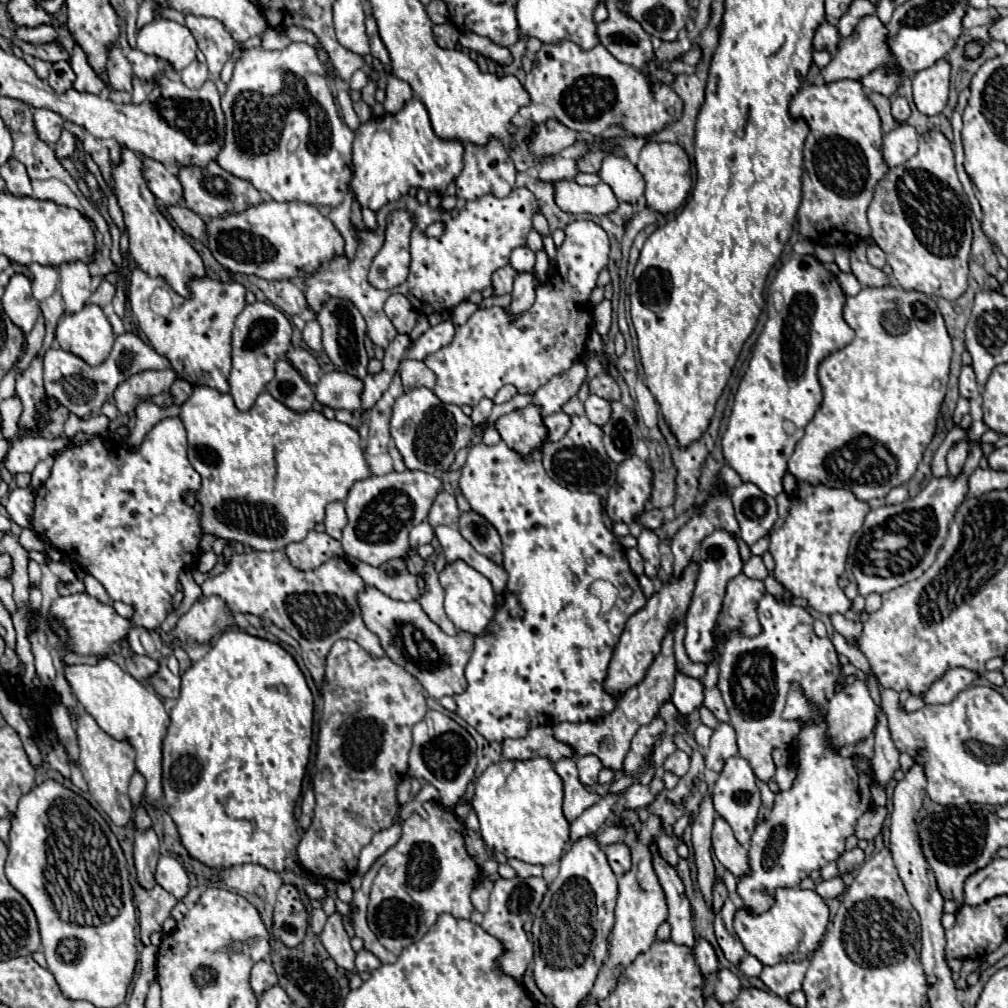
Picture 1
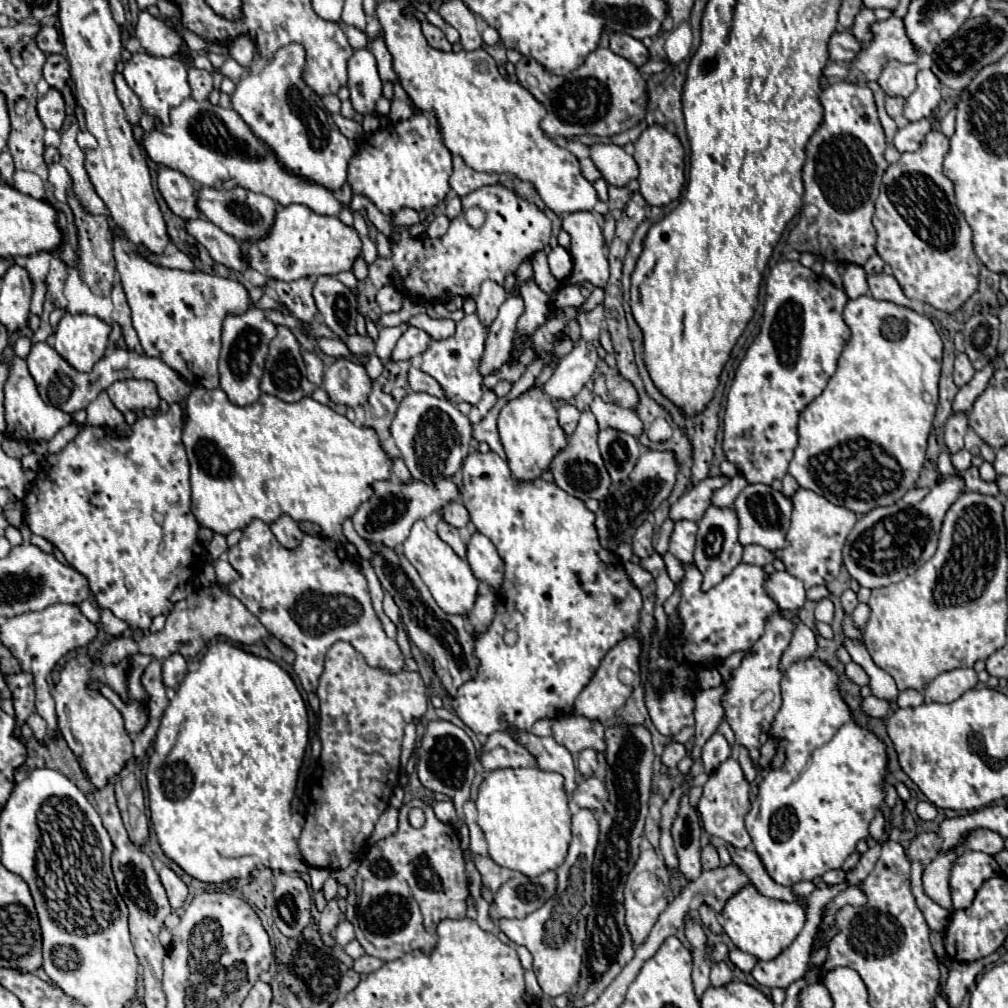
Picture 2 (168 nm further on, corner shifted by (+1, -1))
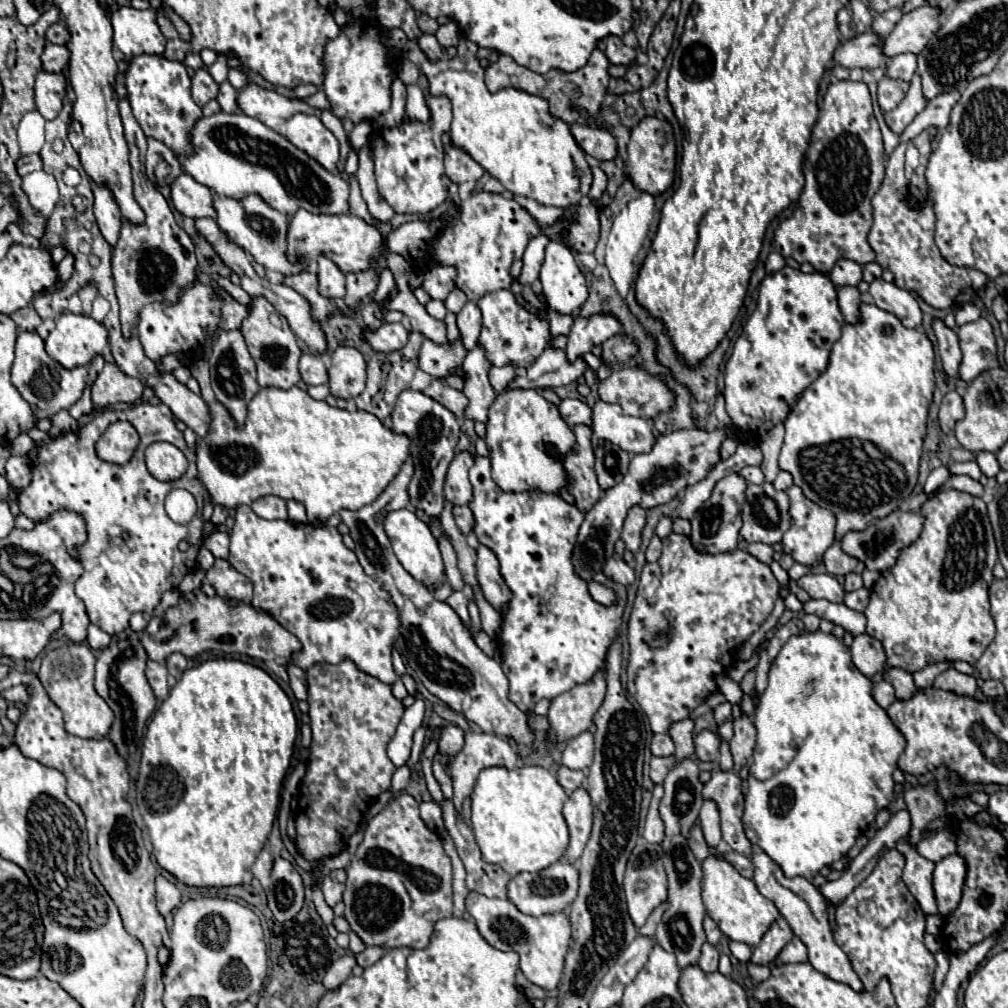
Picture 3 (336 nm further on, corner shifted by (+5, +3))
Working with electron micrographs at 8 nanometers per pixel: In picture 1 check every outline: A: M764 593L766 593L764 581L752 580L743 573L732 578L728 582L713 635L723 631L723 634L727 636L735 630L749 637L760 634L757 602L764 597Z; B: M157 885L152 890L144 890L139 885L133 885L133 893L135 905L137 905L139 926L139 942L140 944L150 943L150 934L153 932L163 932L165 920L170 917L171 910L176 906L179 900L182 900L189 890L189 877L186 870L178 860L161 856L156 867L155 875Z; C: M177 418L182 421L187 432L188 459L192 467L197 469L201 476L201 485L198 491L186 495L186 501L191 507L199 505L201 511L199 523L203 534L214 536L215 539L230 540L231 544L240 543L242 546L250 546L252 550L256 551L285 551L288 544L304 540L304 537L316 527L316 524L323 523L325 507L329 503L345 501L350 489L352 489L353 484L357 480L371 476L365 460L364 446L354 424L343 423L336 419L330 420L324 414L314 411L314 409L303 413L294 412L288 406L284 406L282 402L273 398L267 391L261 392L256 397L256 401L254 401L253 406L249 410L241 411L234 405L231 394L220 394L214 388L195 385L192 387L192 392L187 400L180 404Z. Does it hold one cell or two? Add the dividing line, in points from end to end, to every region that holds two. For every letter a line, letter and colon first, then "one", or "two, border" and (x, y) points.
A: one
B: two, border (157, 885), (159, 884), (169, 891), (178, 901)
C: one

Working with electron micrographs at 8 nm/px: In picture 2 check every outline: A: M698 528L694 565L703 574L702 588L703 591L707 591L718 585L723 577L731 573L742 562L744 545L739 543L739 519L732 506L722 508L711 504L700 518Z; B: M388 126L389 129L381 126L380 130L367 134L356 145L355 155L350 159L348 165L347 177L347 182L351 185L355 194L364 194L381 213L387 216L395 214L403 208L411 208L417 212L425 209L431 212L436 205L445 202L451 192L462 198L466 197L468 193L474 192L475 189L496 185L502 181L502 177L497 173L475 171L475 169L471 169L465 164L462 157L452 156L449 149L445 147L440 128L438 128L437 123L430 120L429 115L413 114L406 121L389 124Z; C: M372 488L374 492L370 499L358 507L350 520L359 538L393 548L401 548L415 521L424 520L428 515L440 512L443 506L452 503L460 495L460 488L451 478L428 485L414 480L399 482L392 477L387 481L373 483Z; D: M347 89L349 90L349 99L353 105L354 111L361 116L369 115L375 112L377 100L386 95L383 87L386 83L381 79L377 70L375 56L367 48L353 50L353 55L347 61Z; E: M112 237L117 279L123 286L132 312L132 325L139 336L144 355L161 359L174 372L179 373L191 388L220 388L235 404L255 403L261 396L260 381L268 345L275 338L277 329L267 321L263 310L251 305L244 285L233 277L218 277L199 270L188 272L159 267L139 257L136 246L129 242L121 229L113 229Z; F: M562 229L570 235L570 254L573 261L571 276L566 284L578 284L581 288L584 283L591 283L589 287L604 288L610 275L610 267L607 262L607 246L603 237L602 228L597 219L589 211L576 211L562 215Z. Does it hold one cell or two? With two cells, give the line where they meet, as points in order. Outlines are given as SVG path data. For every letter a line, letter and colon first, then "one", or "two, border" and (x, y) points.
A: one
B: two, border (452, 156), (451, 174), (448, 179), (451, 191)
C: one
D: one
E: two, border (251, 305), (244, 312), (229, 313), (223, 319), (217, 361), (220, 387)
F: one

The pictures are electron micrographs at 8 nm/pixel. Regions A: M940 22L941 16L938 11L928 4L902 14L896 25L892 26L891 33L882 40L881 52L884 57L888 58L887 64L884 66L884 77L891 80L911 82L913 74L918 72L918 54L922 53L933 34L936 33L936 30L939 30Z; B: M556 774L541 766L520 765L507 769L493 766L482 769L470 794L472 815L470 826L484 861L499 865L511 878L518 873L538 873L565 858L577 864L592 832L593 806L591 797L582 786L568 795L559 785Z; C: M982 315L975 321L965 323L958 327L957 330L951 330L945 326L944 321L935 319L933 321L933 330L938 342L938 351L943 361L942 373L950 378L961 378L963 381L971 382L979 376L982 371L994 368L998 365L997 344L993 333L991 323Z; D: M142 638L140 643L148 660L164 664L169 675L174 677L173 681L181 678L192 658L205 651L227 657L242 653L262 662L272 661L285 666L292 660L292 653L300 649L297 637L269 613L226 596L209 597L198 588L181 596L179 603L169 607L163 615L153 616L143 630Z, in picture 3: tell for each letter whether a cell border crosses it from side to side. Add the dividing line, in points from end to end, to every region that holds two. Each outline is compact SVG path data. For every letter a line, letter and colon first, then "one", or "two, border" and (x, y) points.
A: two, border (917, 56), (912, 52), (902, 52), (888, 59)
B: two, border (569, 795), (564, 802), (561, 812), (569, 835), (567, 846), (563, 853), (564, 857)
C: two, border (956, 330), (955, 334), (962, 353), (959, 367), (960, 377)
D: two, border (190, 659), (181, 652), (175, 651), (171, 652), (164, 659), (164, 663)

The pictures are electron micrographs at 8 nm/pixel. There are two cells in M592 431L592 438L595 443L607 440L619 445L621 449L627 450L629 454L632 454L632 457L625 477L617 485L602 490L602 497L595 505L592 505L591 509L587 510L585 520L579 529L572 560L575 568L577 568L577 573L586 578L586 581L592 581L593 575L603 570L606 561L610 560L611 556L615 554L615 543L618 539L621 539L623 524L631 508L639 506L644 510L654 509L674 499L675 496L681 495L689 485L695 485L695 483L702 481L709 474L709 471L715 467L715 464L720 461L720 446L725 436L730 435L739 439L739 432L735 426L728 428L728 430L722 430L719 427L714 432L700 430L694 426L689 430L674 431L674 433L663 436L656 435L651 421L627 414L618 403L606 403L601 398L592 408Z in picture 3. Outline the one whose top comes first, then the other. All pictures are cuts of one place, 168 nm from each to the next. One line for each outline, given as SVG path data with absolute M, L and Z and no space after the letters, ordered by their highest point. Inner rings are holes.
M601 398L592 408L593 441L607 440L629 454L647 453L656 441L653 423L623 411L618 403L606 403Z
M694 426L689 430L657 435L649 452L632 454L627 474L622 481L602 490L602 497L586 512L572 557L577 573L586 578L586 581L592 581L593 575L603 570L606 561L615 554L615 543L621 539L623 524L631 508L639 506L644 510L654 509L681 495L689 485L702 481L720 461L720 446L723 438L728 435L739 439L735 426L728 430L719 427L714 432Z

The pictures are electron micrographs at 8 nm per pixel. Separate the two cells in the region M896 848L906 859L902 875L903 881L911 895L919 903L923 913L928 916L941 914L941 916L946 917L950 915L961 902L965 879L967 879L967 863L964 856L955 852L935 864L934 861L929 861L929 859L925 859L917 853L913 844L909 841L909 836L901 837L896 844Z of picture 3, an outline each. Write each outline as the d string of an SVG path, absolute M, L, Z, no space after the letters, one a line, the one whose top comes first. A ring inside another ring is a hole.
M909 836L901 837L896 844L896 848L906 859L902 878L911 895L915 897L925 915L938 914L938 905L933 889L935 862L919 855L909 841Z
M953 853L935 864L933 889L938 905L938 914L950 915L962 899L962 891L967 879L967 863L964 856Z

